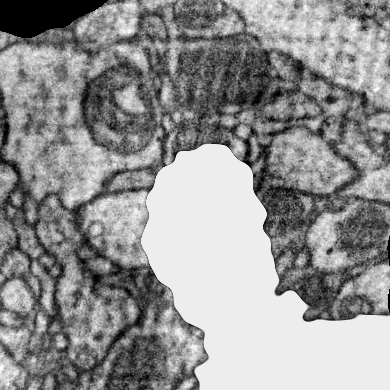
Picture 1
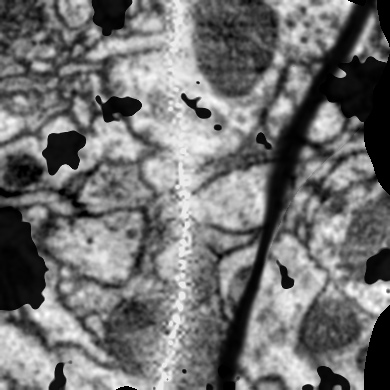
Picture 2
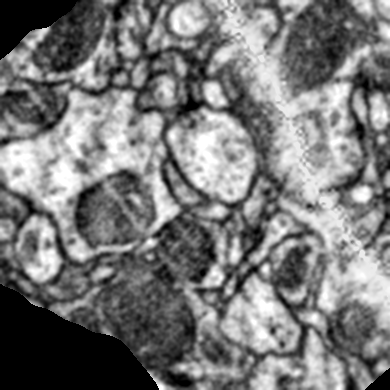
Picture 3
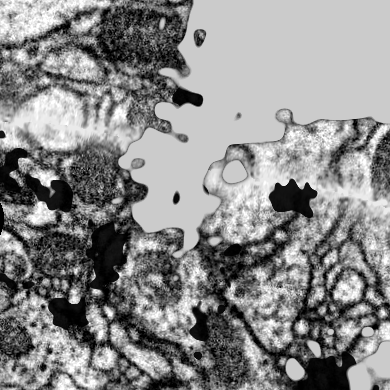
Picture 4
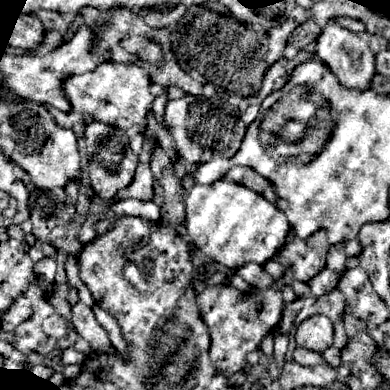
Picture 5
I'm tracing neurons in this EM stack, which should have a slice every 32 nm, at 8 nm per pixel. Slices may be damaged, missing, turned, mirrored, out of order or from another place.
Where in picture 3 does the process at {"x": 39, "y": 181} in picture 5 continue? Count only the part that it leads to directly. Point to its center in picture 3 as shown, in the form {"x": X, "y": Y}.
{"x": 348, "y": 294}

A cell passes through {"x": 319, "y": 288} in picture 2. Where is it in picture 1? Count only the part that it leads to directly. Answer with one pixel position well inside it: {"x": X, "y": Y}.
{"x": 43, "y": 88}

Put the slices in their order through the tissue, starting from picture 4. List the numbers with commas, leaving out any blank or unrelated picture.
4, 1, 5, 3, 2

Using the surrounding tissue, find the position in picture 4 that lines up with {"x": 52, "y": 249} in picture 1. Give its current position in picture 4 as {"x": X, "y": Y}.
{"x": 318, "y": 236}

